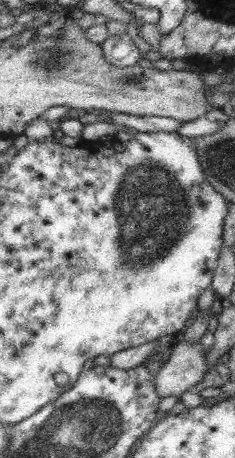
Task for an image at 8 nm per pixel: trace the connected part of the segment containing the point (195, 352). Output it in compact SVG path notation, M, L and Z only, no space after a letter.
M180 340L153 378L154 391L159 398L179 396L184 391L200 387L207 372L208 363L201 345Z

